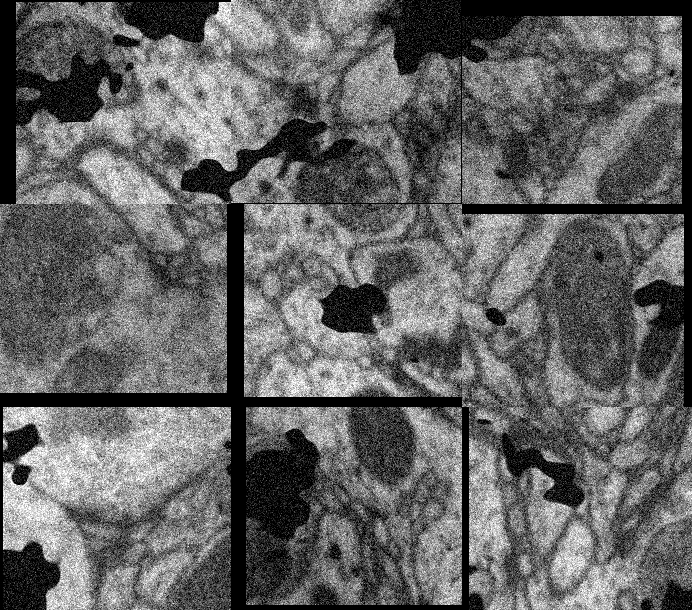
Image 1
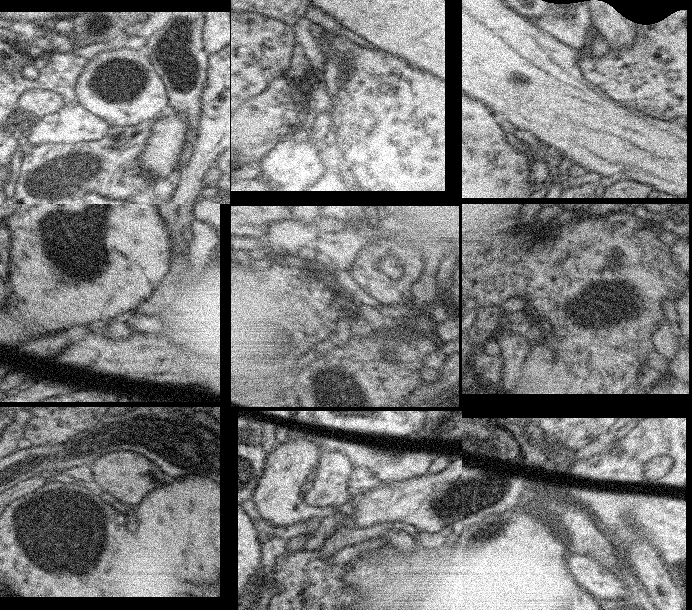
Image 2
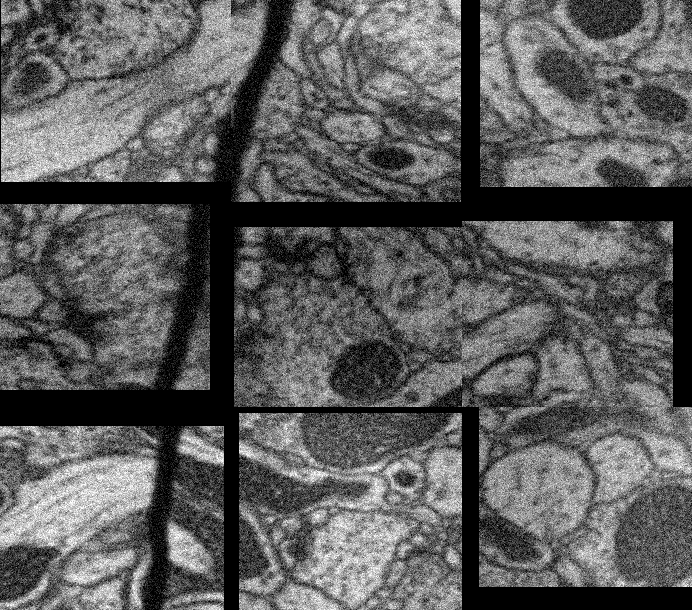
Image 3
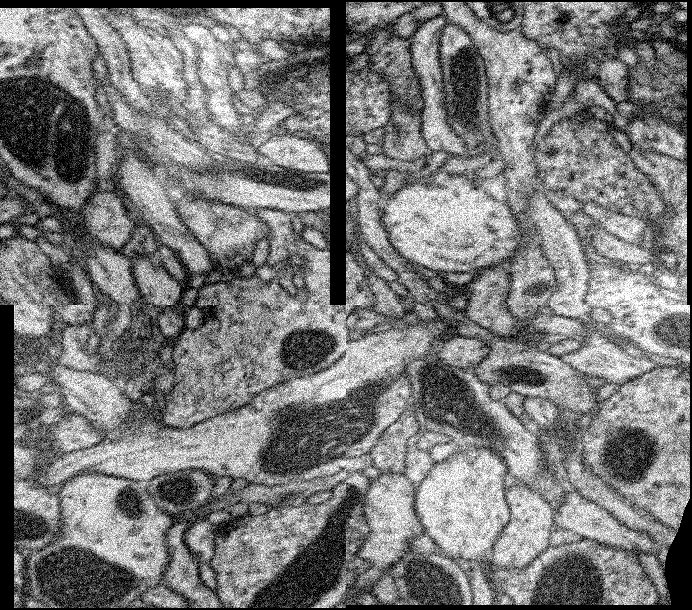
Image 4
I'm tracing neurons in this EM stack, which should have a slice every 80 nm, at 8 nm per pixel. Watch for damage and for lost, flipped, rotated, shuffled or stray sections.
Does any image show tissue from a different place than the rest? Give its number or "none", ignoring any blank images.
1

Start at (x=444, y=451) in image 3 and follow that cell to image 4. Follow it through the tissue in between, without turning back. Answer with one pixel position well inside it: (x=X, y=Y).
(x=388, y=508)

